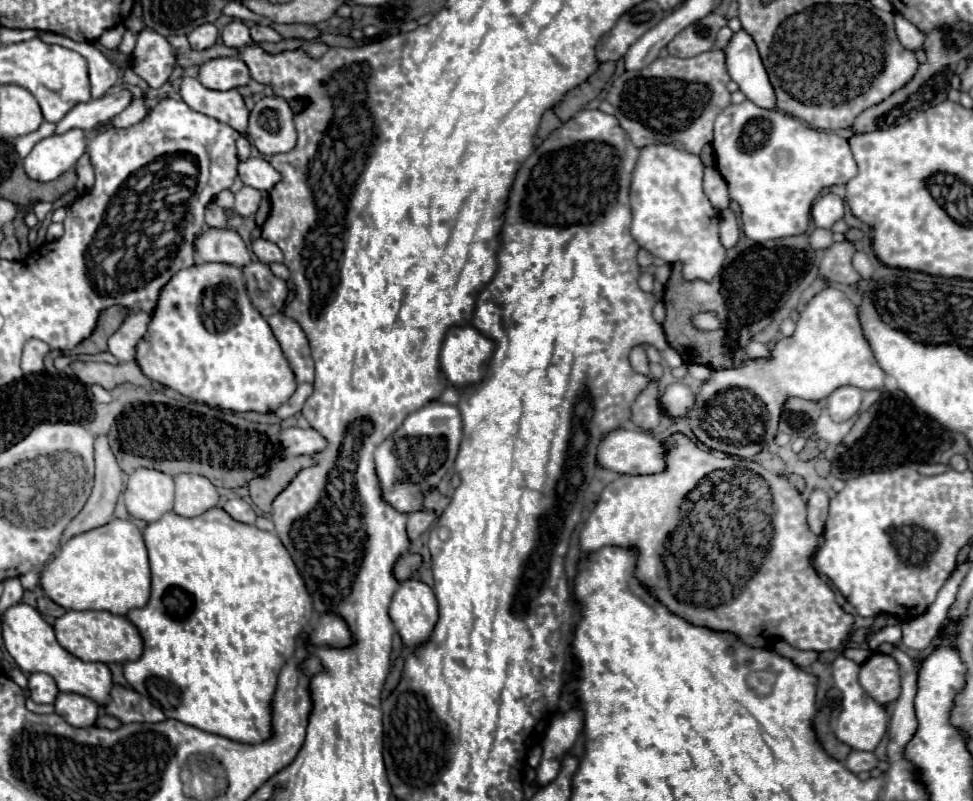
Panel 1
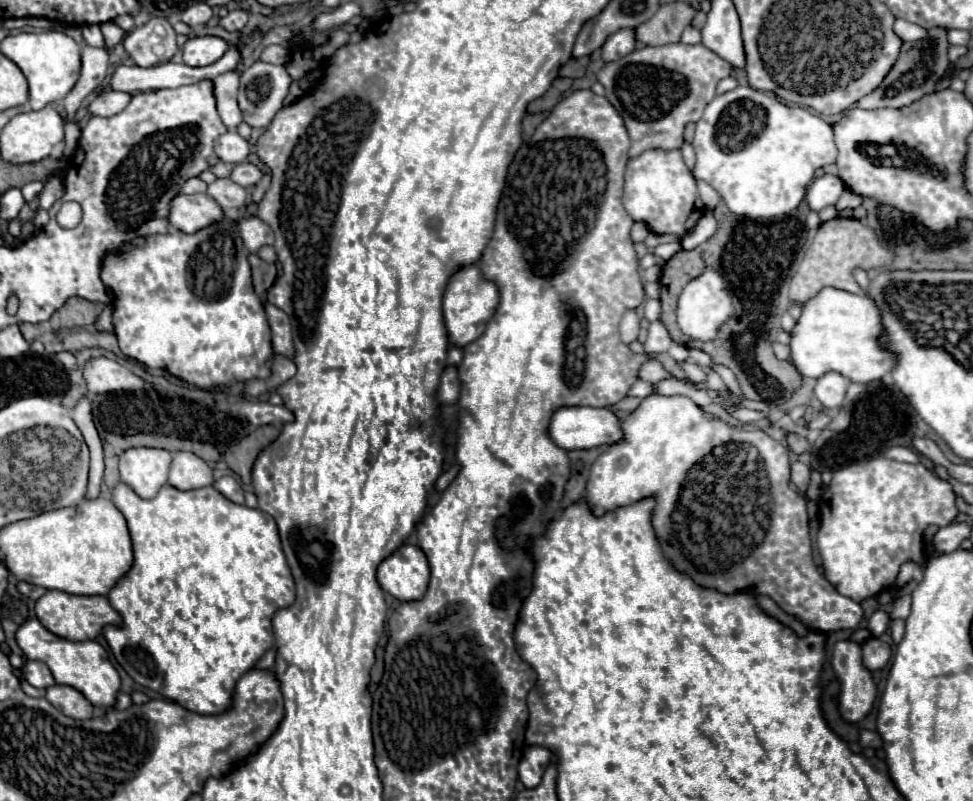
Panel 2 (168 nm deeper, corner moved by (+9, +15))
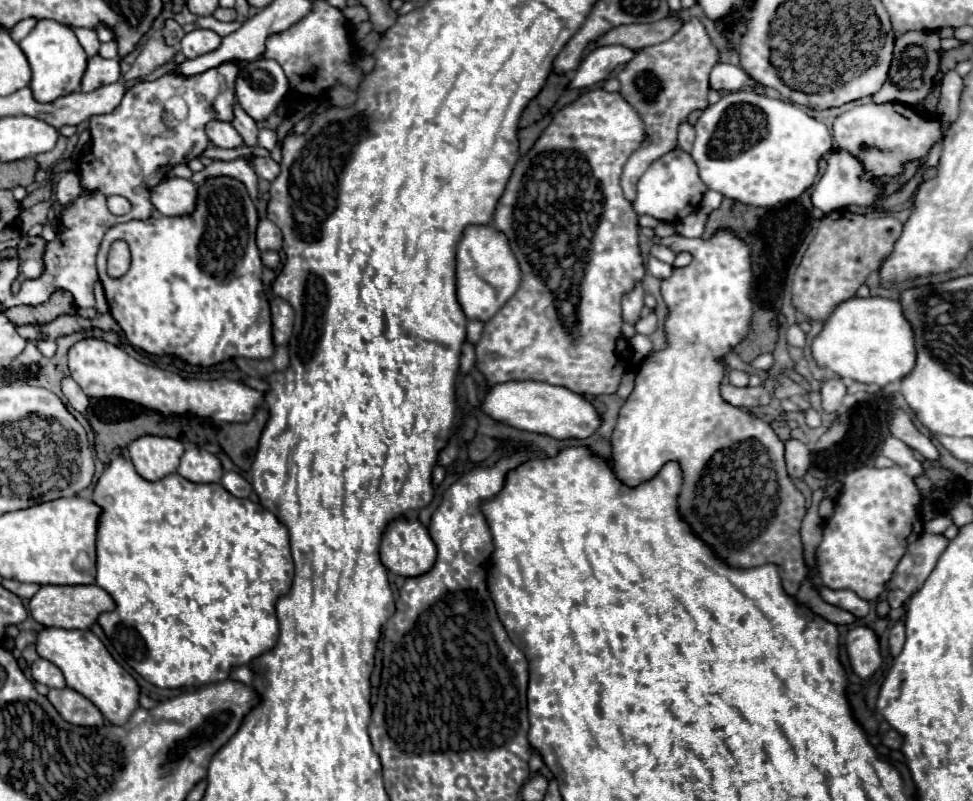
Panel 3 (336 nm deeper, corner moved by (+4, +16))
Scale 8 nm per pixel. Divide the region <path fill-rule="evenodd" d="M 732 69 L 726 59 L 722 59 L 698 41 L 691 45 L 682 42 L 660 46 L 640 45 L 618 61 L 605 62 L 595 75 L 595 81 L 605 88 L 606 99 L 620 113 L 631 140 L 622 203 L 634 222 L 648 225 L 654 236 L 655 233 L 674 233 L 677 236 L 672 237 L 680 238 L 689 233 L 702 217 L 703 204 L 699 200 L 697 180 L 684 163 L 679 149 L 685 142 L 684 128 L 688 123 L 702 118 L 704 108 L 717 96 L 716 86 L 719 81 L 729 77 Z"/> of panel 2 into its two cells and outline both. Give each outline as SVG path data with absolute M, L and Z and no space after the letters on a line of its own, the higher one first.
M700 41L691 45L682 42L660 46L640 45L618 61L605 62L600 72L596 73L595 81L603 85L606 99L620 113L631 140L628 157L635 158L649 149L679 150L685 142L684 128L688 123L697 122L702 118L704 108L717 96L716 86L719 81L729 77L732 69L726 59L719 57Z
M649 149L638 157L629 158L621 200L634 222L648 225L654 236L655 233L674 233L677 236L672 237L680 238L698 224L703 212L697 180L678 149Z

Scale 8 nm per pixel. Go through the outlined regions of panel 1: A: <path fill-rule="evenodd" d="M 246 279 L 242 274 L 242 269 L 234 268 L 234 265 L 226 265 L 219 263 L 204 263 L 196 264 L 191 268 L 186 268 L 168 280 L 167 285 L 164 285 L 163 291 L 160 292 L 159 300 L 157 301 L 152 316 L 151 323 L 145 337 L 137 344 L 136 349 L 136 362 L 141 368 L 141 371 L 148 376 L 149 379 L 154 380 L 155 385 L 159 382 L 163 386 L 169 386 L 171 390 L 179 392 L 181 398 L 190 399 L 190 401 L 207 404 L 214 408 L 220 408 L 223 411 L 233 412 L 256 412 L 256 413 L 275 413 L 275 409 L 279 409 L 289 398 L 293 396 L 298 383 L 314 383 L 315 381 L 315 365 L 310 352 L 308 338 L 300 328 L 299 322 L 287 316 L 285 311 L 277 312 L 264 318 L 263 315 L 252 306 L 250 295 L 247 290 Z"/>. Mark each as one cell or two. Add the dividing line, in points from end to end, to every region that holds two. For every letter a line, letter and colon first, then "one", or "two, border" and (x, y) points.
A: two, border (266, 319), (265, 321), (279, 344), (282, 354), (290, 365), (294, 378), (298, 382)

